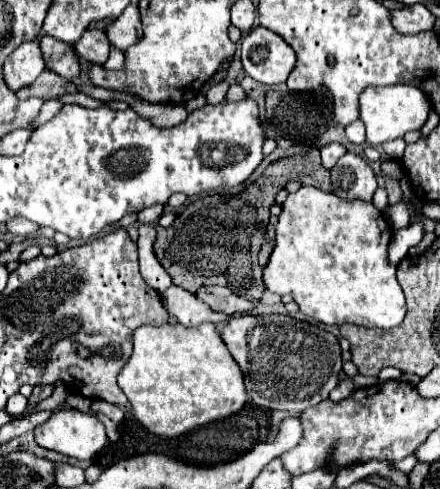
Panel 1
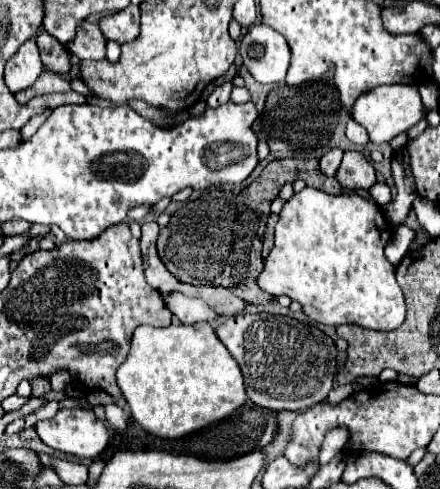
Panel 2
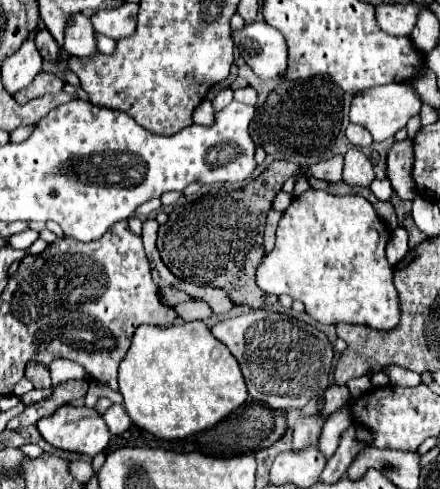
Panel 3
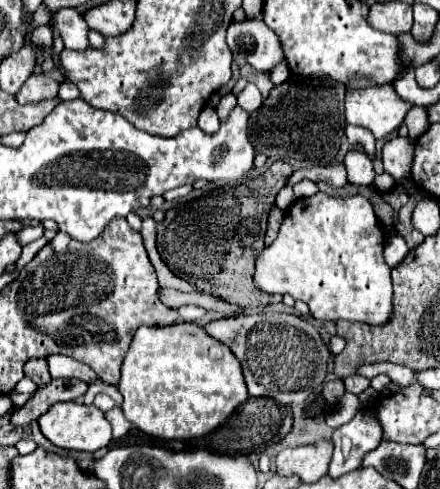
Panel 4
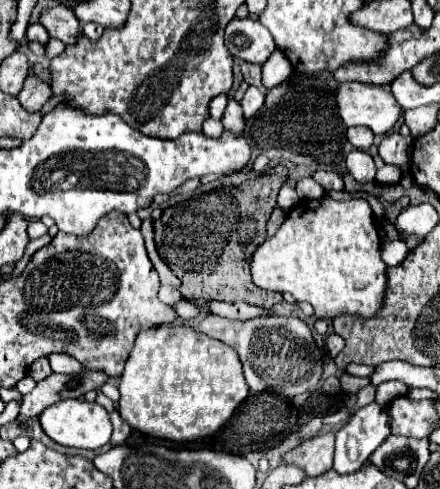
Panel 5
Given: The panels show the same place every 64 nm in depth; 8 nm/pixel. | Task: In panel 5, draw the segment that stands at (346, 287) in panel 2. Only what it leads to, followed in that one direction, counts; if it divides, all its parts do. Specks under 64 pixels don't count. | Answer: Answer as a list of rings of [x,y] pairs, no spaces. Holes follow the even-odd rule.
[[[322,196],[318,200],[304,200],[294,206],[276,236],[268,238],[252,256],[252,280],[258,288],[270,292],[290,292],[296,302],[308,302],[316,318],[328,320],[336,316],[378,316],[386,298],[386,264],[380,255],[381,239],[374,226],[372,208],[362,198],[346,202]]]

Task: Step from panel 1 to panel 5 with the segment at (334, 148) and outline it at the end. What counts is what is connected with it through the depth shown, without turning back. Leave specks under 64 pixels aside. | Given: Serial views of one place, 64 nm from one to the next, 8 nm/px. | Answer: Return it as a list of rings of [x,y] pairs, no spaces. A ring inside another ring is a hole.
[[[316,170],[312,174],[312,178],[324,188],[324,190],[342,190],[344,188],[344,180],[342,180],[342,174],[338,172],[332,172],[332,170]]]

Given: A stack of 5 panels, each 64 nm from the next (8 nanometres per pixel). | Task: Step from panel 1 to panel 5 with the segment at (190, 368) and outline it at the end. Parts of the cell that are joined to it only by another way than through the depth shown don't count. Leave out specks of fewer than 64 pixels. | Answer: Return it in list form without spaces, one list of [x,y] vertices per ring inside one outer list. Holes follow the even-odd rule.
[[[190,324],[138,332],[118,390],[118,412],[134,430],[174,442],[212,436],[250,395],[234,348],[196,332]]]

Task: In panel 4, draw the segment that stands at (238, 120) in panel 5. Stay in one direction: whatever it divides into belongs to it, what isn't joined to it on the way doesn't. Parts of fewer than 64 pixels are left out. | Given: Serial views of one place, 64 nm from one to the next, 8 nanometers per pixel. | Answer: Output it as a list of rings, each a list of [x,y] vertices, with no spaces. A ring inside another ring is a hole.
[[[230,92],[230,94],[224,94],[224,96],[220,98],[218,110],[216,110],[216,112],[218,112],[218,116],[220,116],[220,118],[226,118],[226,116],[230,114],[228,110],[230,110],[234,104],[236,104],[236,96],[234,96],[232,92]]]

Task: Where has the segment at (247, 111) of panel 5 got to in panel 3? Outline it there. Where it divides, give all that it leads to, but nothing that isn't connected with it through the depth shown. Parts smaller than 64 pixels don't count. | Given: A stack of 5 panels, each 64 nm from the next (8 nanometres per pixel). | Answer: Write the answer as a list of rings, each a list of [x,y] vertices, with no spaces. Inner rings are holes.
[[[242,88],[242,90],[234,90],[234,100],[248,104],[248,106],[256,106],[256,90],[254,88]]]

